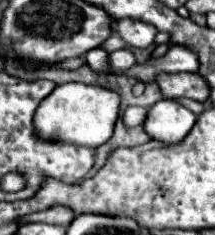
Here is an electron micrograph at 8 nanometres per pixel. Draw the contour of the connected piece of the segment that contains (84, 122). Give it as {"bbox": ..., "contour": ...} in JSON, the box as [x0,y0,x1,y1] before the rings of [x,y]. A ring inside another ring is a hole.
{"bbox":[35,82,119,146],"contour":[[[67,82],[53,90],[35,112],[35,128],[47,140],[63,140],[81,146],[101,146],[105,144],[115,128],[119,118],[119,94],[103,86],[89,86],[81,82]]]}

